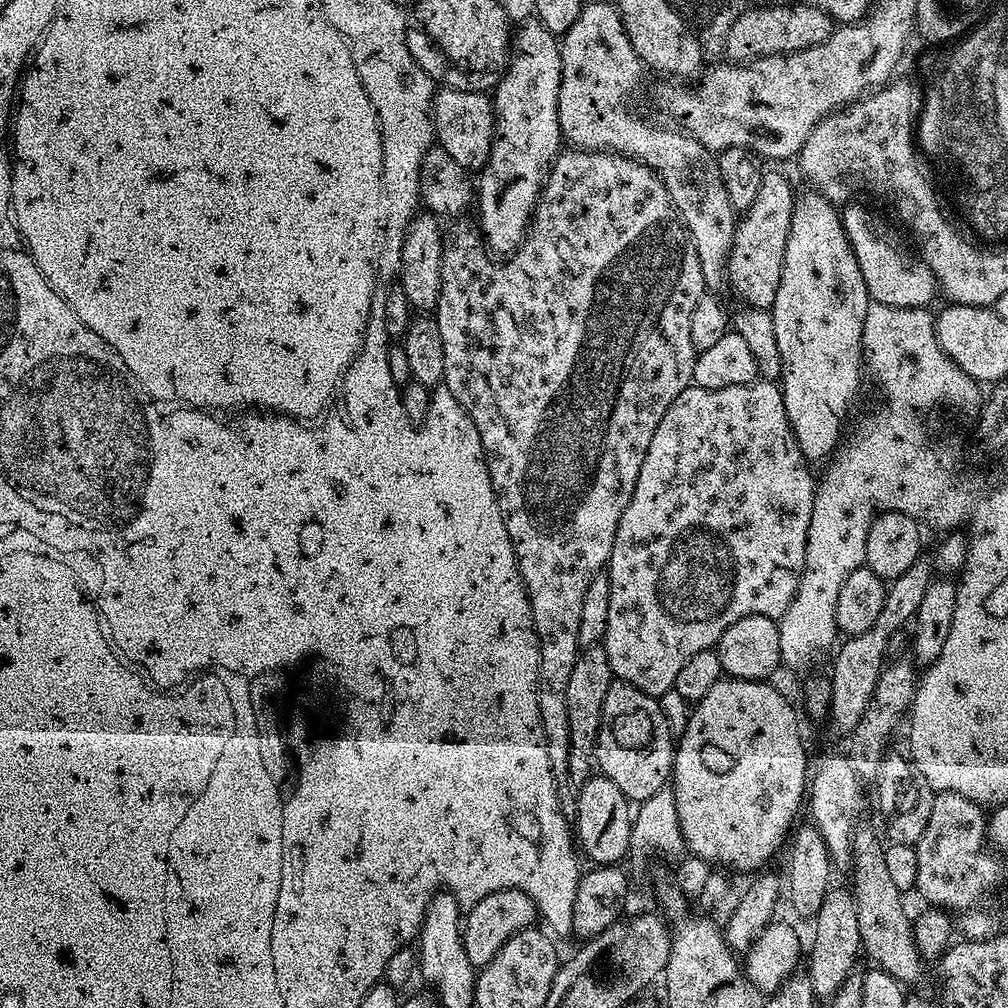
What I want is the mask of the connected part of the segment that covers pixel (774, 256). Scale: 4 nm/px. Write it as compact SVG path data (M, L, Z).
M765 171L758 198L737 219L734 238L726 265L726 284L741 296L745 305L771 309L778 294L782 266L786 254L786 238L790 234L790 218L796 205L792 184L780 172Z

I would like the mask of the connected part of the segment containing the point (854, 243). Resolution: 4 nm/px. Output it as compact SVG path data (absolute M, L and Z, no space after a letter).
M852 202L843 209L842 219L846 238L858 258L858 270L866 282L869 297L877 304L898 306L899 308L923 308L931 305L932 295L938 292L934 274L920 259L892 233L892 228L880 216L875 216L868 208Z

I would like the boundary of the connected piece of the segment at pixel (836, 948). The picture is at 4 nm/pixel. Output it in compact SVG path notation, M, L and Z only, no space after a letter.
M829 887L826 898L822 898L822 907L814 917L816 929L812 932L812 953L807 953L806 974L812 983L817 998L832 997L846 982L857 967L856 959L861 959L860 935L858 934L858 906L856 899L847 887Z

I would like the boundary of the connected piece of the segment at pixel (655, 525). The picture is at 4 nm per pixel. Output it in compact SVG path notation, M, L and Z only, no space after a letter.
M757 378L751 384L726 386L718 390L689 386L682 390L682 394L678 394L678 398L674 398L666 414L662 414L662 422L658 422L654 438L650 438L650 450L646 450L634 494L618 522L614 546L606 565L606 575L610 582L610 614L602 647L606 650L606 658L615 679L651 696L665 696L675 689L678 673L682 666L686 666L688 659L699 652L715 649L726 626L734 626L738 618L754 614L773 618L784 615L786 609L794 603L796 591L804 578L806 538L812 525L814 498L818 491L817 481L814 476L812 480L812 472L808 468L811 468L810 462L798 446L798 438L790 426L790 418L786 418L784 393L779 383Z

